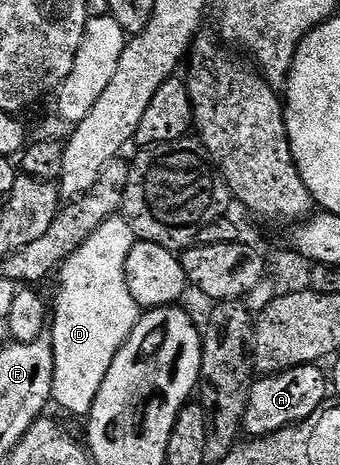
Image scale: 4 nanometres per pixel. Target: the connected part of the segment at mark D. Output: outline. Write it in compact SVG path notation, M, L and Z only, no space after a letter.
M114 217L103 221L68 261L69 299L59 300L57 308L52 308L51 338L55 357L52 402L69 415L89 416L111 361L140 319L141 308L127 289L125 272L127 257L138 241L129 222Z

